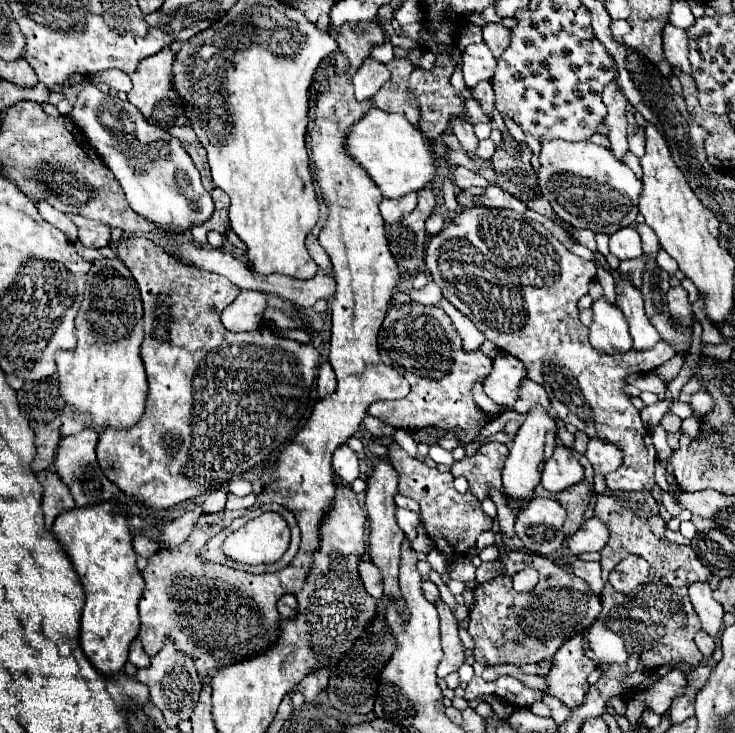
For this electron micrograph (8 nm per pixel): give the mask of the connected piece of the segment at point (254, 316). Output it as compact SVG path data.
M242 291L234 303L222 311L222 325L232 333L256 331L262 325L262 313L268 307L266 295L256 291Z

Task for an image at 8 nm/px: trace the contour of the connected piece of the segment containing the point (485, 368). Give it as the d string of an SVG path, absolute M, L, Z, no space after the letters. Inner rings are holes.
M414 301L402 307L390 307L378 333L378 349L382 361L402 371L410 383L408 397L400 401L374 401L368 407L368 413L380 421L408 431L420 431L424 427L460 429L454 431L456 437L462 443L470 443L486 423L496 419L496 415L484 413L472 397L472 387L490 375L492 359L480 349L466 353L458 331L440 307Z

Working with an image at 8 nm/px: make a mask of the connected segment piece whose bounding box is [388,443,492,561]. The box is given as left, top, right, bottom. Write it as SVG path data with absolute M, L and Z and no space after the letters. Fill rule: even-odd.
M398 443L388 447L388 457L394 469L400 473L398 493L412 497L420 505L420 523L426 529L426 535L436 543L436 547L446 553L450 561L454 557L464 557L470 547L476 545L480 533L492 529L492 517L482 511L480 501L472 495L472 491L458 493L452 485L454 477L450 473L440 473L438 469L428 467L424 461L410 457ZM438 541L446 541L444 545Z

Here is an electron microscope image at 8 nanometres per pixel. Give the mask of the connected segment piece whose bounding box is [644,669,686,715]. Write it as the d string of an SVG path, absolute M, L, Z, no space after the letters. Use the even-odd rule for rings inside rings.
M670 669L662 679L654 681L644 691L644 695L646 695L646 709L662 715L670 707L670 701L684 691L684 687L686 687L684 673L680 669Z

